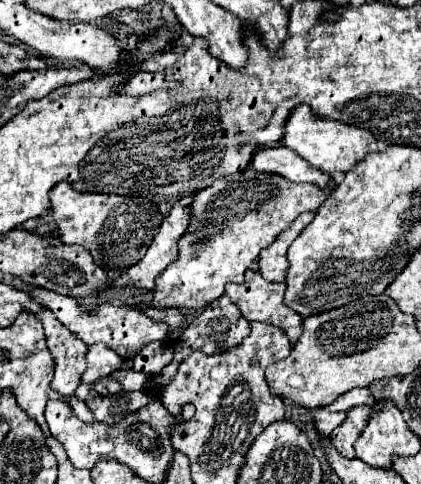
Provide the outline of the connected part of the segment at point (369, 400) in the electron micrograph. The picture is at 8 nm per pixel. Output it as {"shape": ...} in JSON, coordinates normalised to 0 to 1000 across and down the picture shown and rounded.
{"shape":[[[874,800],[836,804],[836,808],[817,812],[812,820],[803,820],[789,837],[774,837],[770,845],[779,845],[779,849],[822,849],[822,845],[841,845],[841,841],[855,841],[855,837],[874,837],[874,841],[888,837],[888,820],[884,820]]]}

